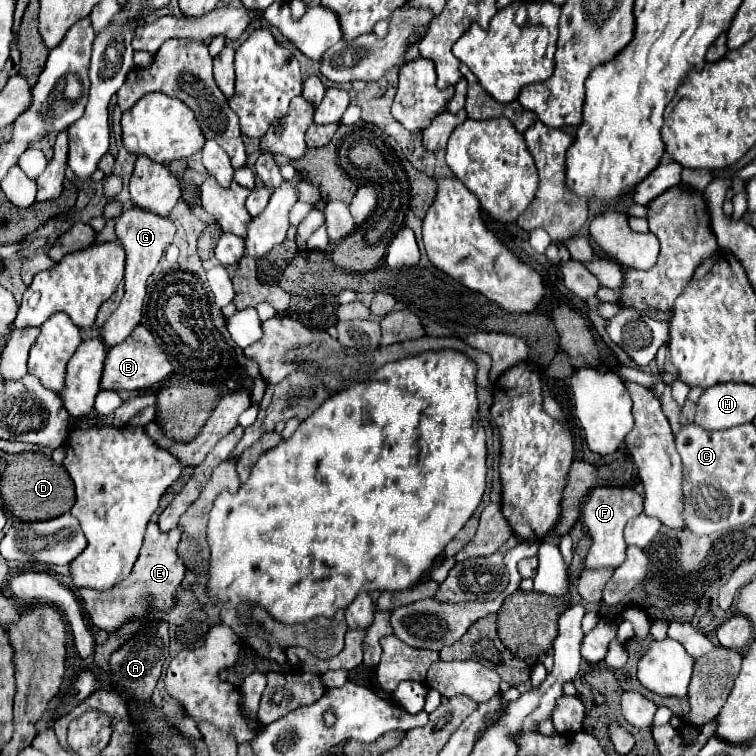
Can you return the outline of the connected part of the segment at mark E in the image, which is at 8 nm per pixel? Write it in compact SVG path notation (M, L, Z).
M149 524L145 530L145 540L141 554L133 566L133 572L129 574L127 580L121 584L105 590L105 592L93 592L93 590L79 590L85 610L91 618L91 622L105 630L105 632L117 632L121 630L129 620L133 618L143 618L153 610L169 612L177 600L177 588L185 576L185 566L183 560L177 556L177 544L181 540L181 530L173 528L169 532L159 532L157 524Z

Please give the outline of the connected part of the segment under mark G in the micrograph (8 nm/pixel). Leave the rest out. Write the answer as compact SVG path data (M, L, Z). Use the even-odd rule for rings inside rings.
M131 208L117 218L117 236L119 236L119 240L121 240L125 252L127 252L127 270L125 270L125 296L123 296L119 308L101 326L101 340L107 348L121 344L133 332L133 328L141 322L145 299L145 282L153 274L159 258L163 256L169 242L173 240L173 234L175 234L173 222L165 216L153 214L149 210Z

